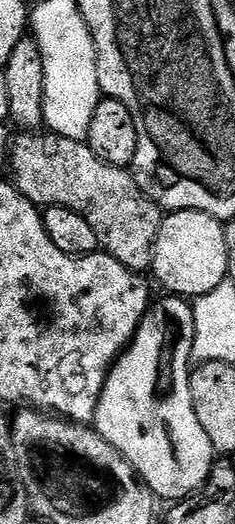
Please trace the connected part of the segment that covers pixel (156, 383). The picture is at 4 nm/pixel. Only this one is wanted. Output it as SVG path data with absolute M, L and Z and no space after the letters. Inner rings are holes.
M165 297L160 301L152 302L151 306L147 308L147 315L141 321L141 325L137 329L135 336L131 338L131 344L127 346L126 351L115 360L114 367L111 368L111 372L107 374L107 380L103 386L103 392L99 398L99 404L95 410L95 422L94 426L97 428L99 434L105 437L105 441L109 441L109 445L113 445L121 452L124 457L129 460L131 466L135 468L135 474L140 480L150 489L153 494L155 494L160 500L171 499L170 501L178 501L183 499L186 495L190 495L192 491L199 490L200 487L204 486L208 482L209 475L208 472L212 470L213 458L216 454L216 449L213 444L209 441L209 437L205 433L205 429L201 429L201 425L197 423L197 413L193 409L193 401L191 400L191 371L189 368L193 363L193 356L191 354L191 346L195 340L195 312L193 310L192 304L188 302L186 298L183 297ZM163 423L183 423L184 435L178 439L177 436L163 435ZM179 447L183 450L183 459L187 462L187 467L191 471L183 471L179 476L175 474L179 471Z

